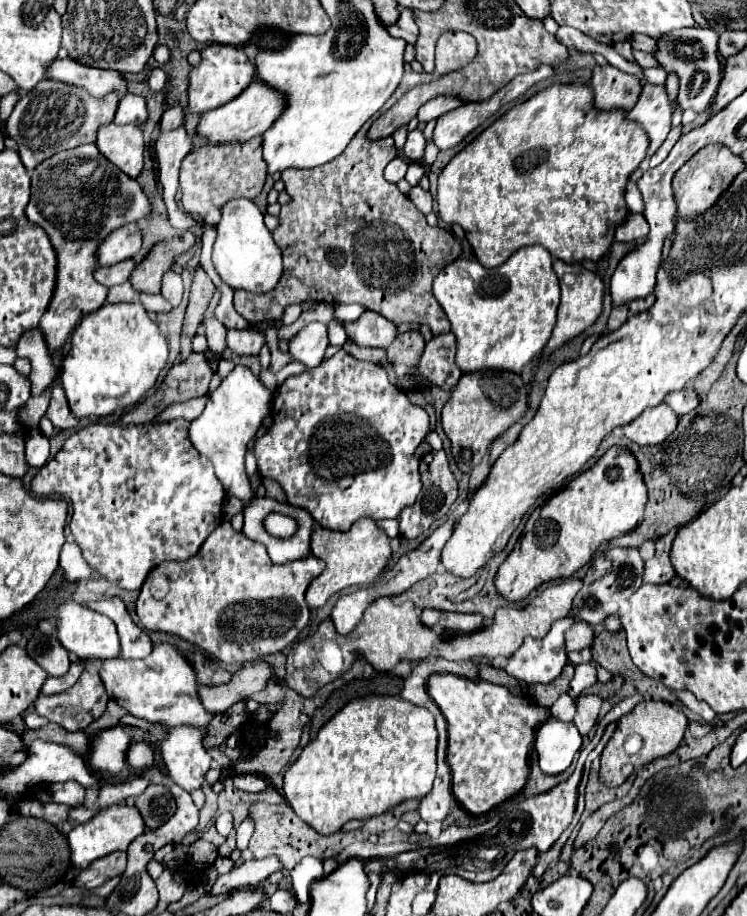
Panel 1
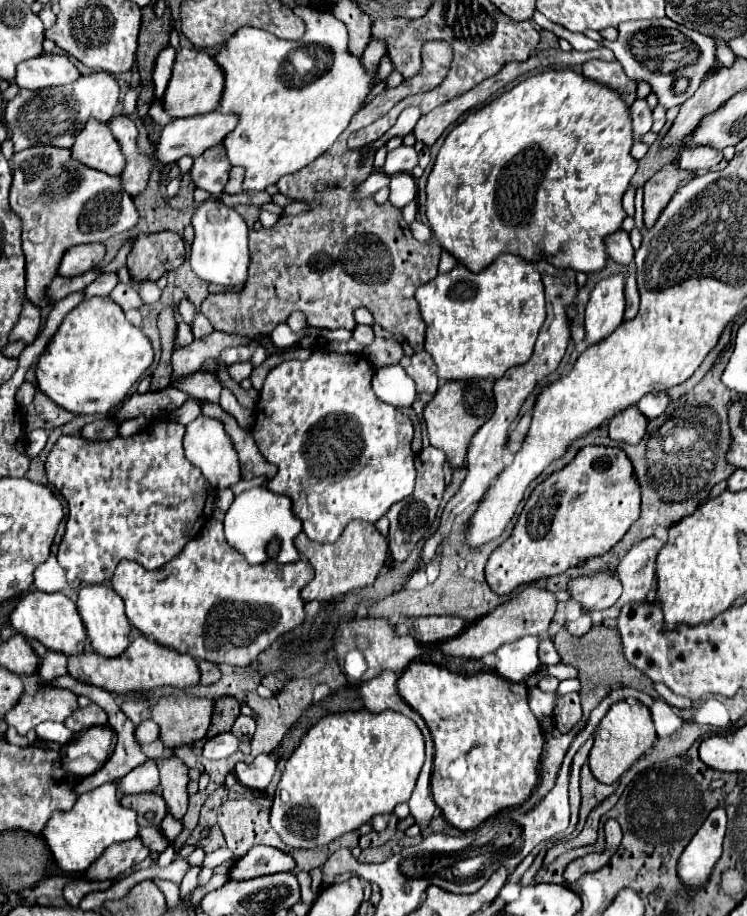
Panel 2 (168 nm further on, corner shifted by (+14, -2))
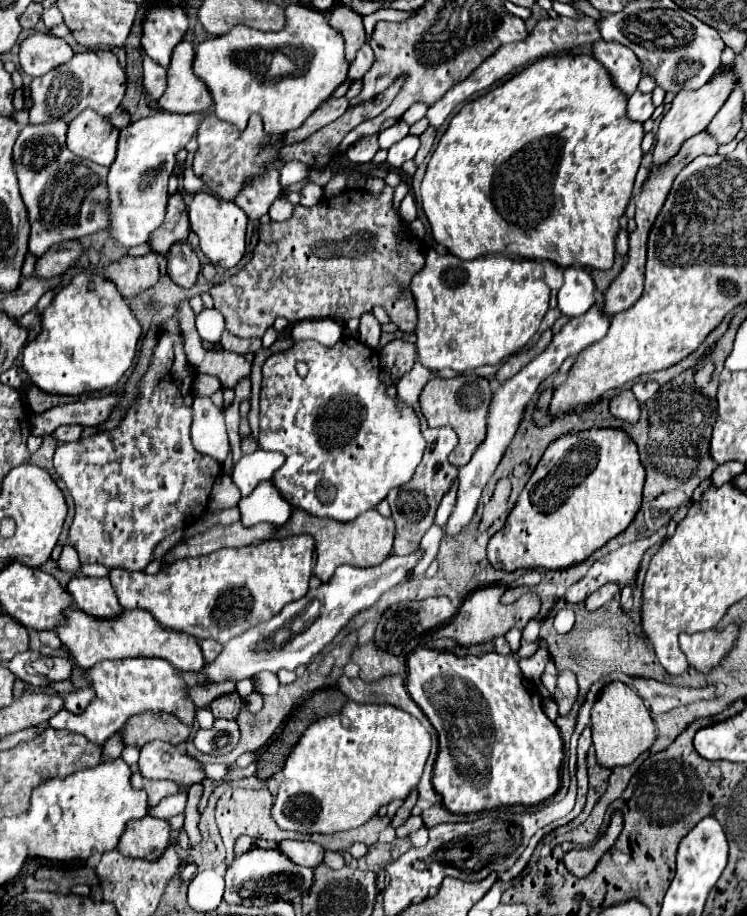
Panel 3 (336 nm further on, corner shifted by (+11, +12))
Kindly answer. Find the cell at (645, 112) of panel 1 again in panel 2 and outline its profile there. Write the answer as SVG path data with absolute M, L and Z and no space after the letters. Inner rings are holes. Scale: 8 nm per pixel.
M637 98L631 104L631 120L633 120L633 136L635 140L641 140L649 130L651 130L651 108L647 106L647 102L643 98Z

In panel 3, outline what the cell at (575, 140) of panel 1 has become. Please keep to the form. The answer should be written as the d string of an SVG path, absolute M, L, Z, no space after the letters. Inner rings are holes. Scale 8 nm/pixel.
M588 54L546 56L546 58L536 60L534 64L526 66L524 70L520 70L516 76L512 76L502 86L490 90L488 94L484 94L476 100L466 102L462 106L462 110L452 118L444 136L440 138L440 144L428 162L428 168L426 168L422 186L420 186L422 210L426 214L426 220L430 224L430 232L434 236L434 240L438 244L442 244L450 254L458 256L460 260L474 260L478 256L502 250L504 256L524 258L524 260L534 258L538 262L548 260L562 268L582 266L582 268L610 270L614 264L614 254L616 254L614 242L616 242L616 236L620 230L618 220L622 218L622 214L630 202L634 176L636 176L636 172L640 168L640 160L642 160L640 142L644 138L644 130L642 130L640 122L634 122L628 118L626 104L628 104L628 96L614 86L608 70L598 60L594 60L594 56L588 56Z

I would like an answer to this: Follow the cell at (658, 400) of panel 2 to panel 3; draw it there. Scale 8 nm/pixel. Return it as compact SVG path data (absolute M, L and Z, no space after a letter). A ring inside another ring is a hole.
M640 380L640 382L636 382L634 386L632 386L632 392L634 392L634 396L638 398L638 402L640 404L644 404L648 398L652 398L656 392L658 392L658 382L654 382L654 380Z

